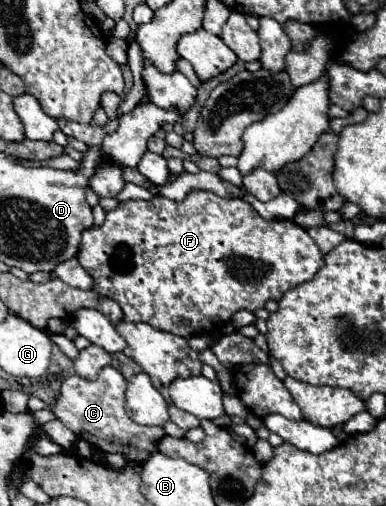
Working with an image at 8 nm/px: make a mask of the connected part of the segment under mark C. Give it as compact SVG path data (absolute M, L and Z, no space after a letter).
M106 365L102 367L96 381L84 381L82 377L76 375L68 377L62 383L54 413L64 425L68 425L78 437L86 439L90 445L106 453L120 453L128 461L144 463L156 451L158 441L164 437L164 429L134 423L126 413L124 393L126 393L126 379L118 369Z

